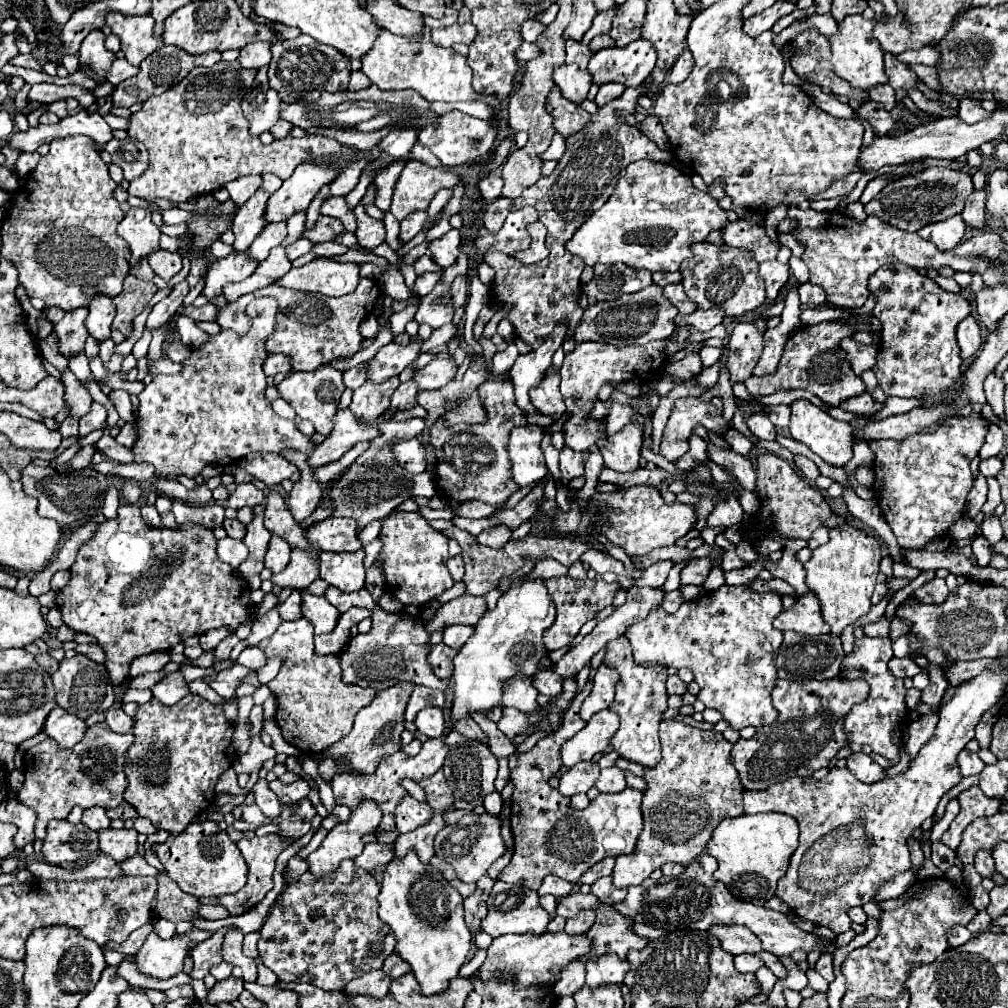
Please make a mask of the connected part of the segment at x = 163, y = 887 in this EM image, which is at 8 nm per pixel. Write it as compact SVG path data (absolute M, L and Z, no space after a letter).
M159 874L159 890L157 890L157 906L153 910L153 918L167 918L171 922L179 920L195 920L199 902L195 896L185 894L177 884L167 874Z

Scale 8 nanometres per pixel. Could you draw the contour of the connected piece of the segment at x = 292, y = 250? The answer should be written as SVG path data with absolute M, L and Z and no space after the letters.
M307 238L297 240L293 246L289 246L289 260L295 260L295 258L311 252L311 248L313 248L313 242L309 242Z

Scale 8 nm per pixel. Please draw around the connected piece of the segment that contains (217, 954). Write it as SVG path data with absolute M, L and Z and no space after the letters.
M221 928L221 930L217 930L209 940L197 944L197 950L193 950L193 954L191 954L194 965L193 974L190 974L191 978L203 979L209 974L209 968L211 968L213 964L223 962L221 946L223 946L223 936L225 936L225 934L227 934L227 930Z

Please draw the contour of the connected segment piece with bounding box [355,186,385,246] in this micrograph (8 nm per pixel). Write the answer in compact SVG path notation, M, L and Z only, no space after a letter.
M369 186L365 198L355 206L355 216L357 216L357 240L359 246L379 246L385 240L385 226L381 220L373 220L365 214L365 206L373 204L375 188Z

